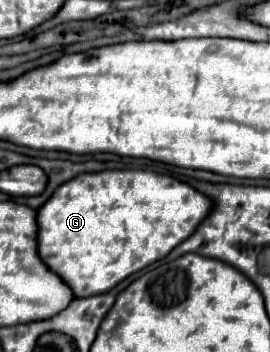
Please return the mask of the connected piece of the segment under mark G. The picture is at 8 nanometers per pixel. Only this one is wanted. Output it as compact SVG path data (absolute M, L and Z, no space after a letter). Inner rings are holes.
M149 171L81 173L55 189L37 211L37 251L43 263L69 285L75 297L107 293L131 273L163 259L175 245L191 235L211 209L211 199L169 175Z

